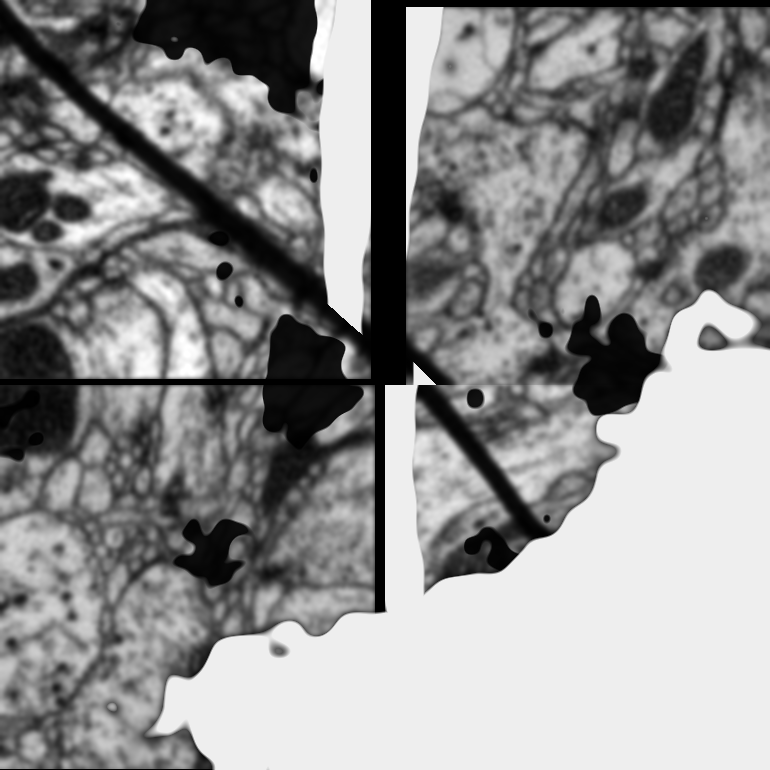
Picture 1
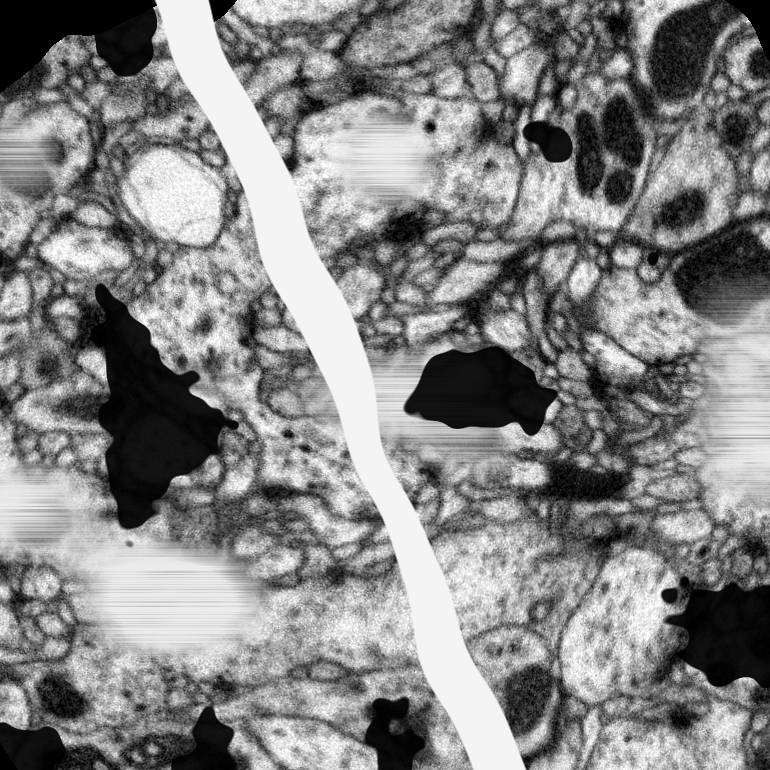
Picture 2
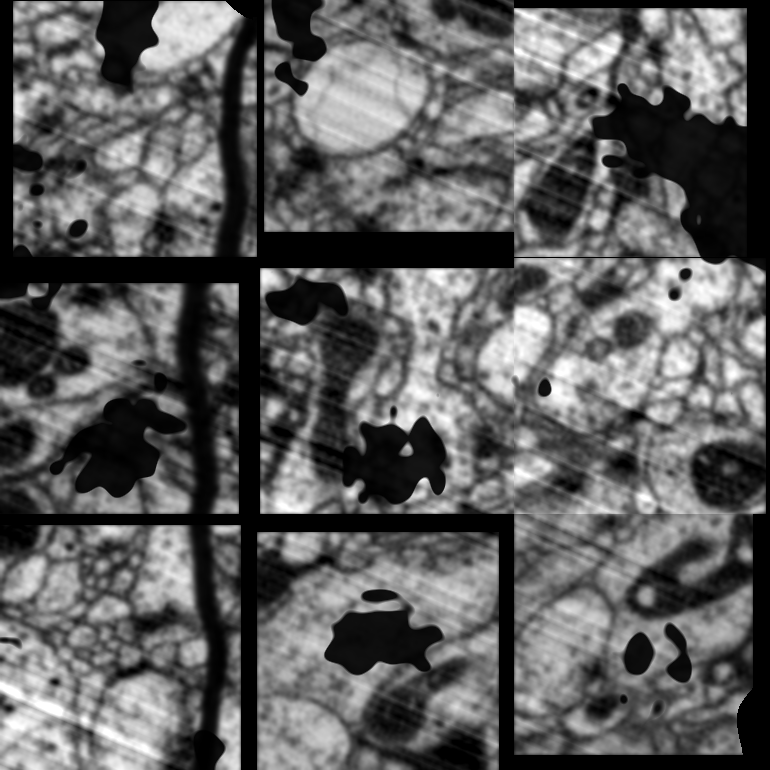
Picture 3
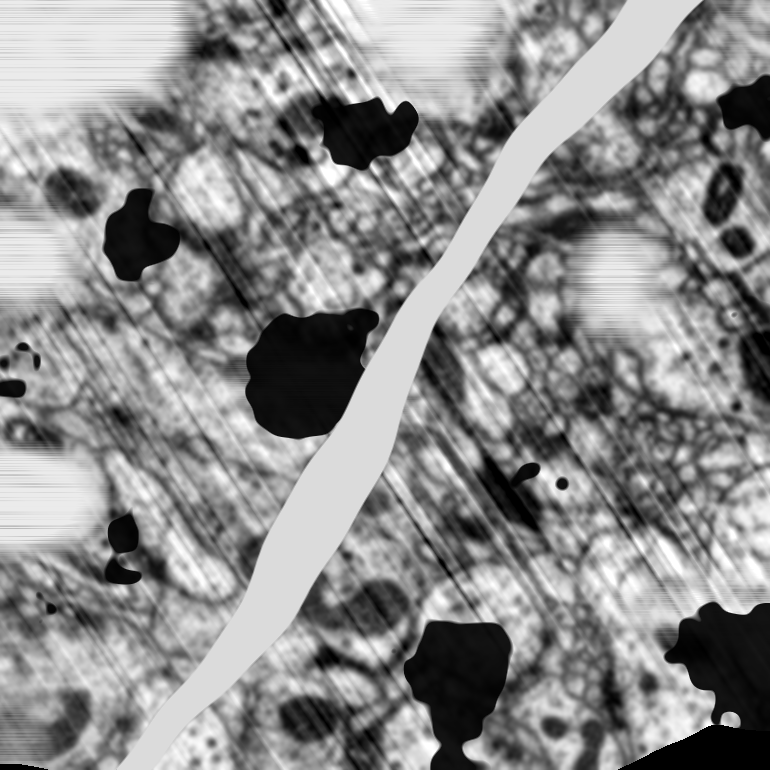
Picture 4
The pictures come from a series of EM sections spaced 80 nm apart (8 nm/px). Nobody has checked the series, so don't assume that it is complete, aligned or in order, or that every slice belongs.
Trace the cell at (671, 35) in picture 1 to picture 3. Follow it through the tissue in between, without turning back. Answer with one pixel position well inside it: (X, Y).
(535, 123)

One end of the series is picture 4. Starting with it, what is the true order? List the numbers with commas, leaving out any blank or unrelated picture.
4, 2, 1, 3

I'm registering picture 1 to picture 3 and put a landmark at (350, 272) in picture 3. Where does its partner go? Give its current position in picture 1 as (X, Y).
(445, 198)

